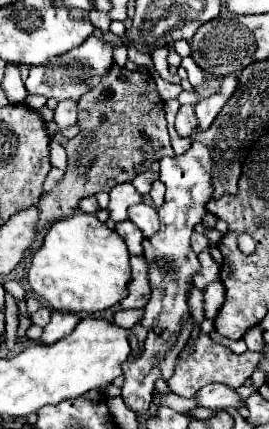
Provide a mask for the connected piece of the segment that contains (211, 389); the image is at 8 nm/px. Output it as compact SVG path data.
M208 384L198 394L196 400L200 406L206 408L240 408L242 398L236 394L236 390L224 386L224 384Z

